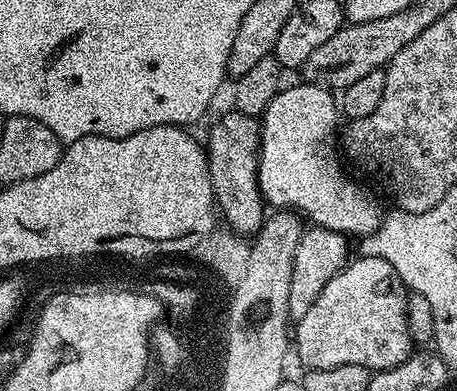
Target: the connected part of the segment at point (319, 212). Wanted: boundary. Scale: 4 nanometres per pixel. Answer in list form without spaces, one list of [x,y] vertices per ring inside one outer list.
[[[298,83],[292,88],[280,87],[261,117],[259,189],[263,199],[272,209],[294,210],[316,228],[333,230],[348,238],[373,234],[385,212],[379,209],[380,197],[370,187],[362,188],[343,169],[337,132],[335,136],[335,127],[341,121],[340,105],[336,97],[331,97],[332,89]]]

